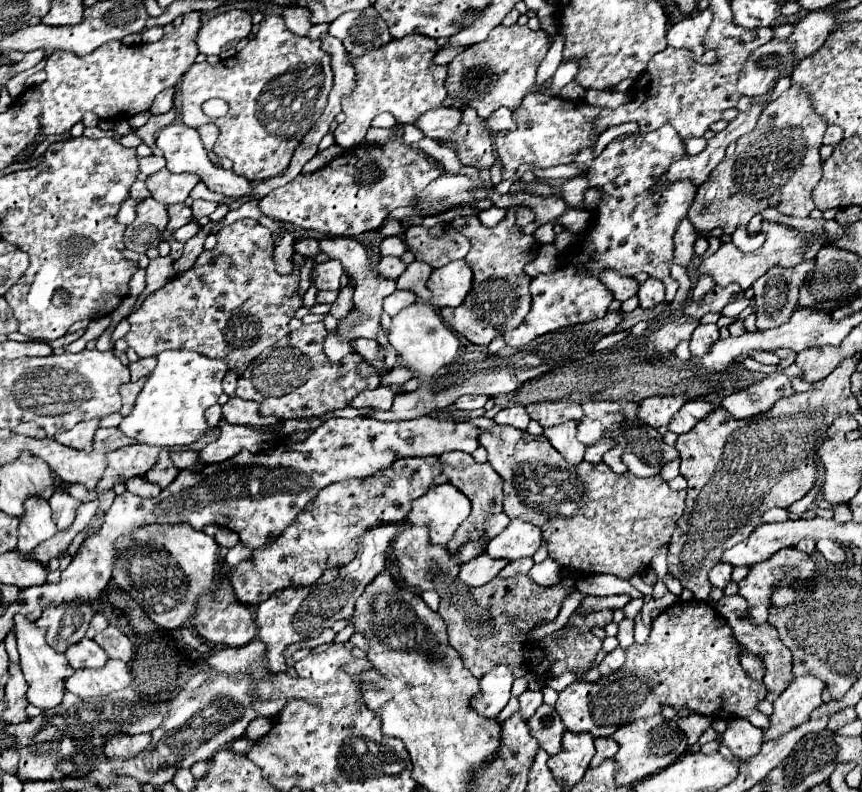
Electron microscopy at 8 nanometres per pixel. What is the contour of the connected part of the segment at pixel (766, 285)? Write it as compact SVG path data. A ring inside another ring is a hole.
M803 261L797 267L771 267L761 279L753 283L755 291L755 315L757 329L771 329L789 319L797 307L799 287L803 285L807 273L815 267L815 261Z

